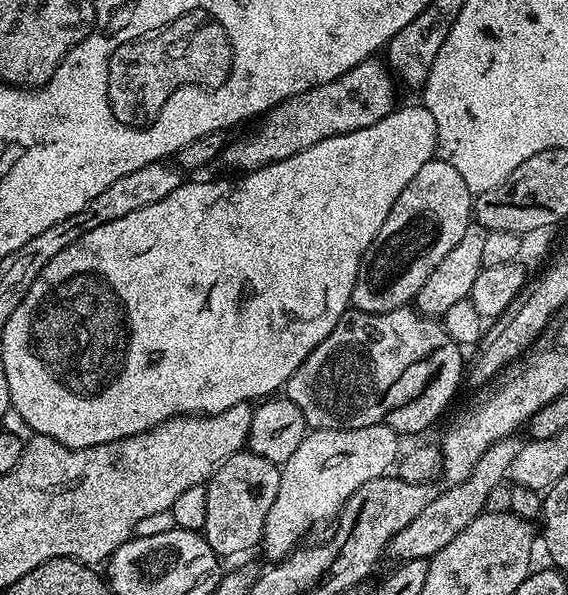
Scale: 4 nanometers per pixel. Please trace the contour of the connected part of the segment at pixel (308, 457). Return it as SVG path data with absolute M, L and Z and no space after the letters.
M383 422L350 430L309 430L299 448L291 452L291 460L281 466L279 496L267 512L261 537L260 549L265 550L268 561L276 564L288 558L302 545L301 537L312 526L336 519L345 502L363 484L388 475L399 458L397 441L397 431Z

